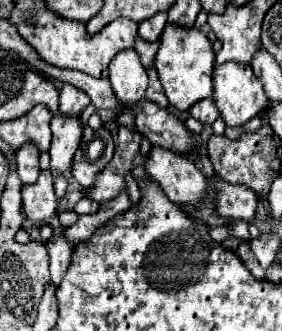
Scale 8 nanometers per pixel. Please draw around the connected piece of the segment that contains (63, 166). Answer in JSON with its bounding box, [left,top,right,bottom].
[50,115,82,179]

